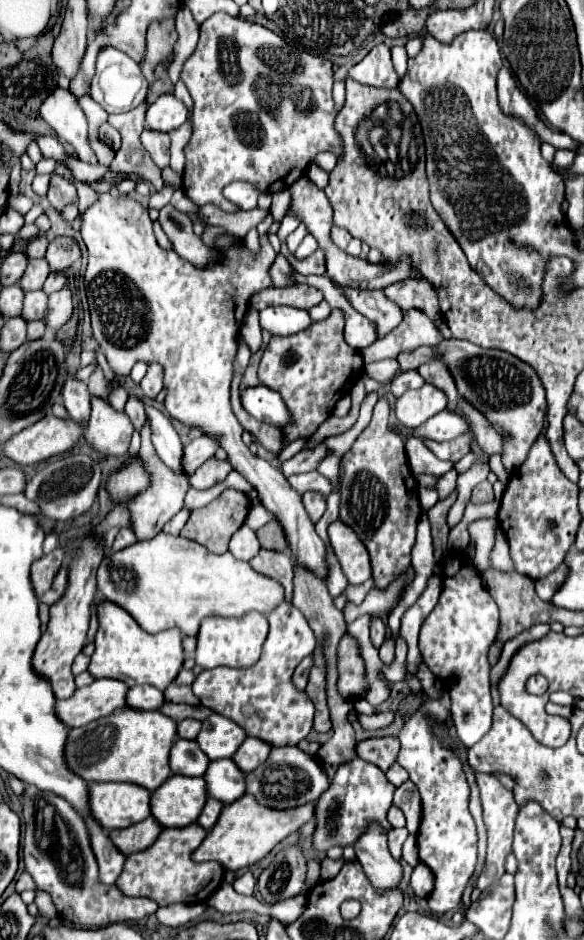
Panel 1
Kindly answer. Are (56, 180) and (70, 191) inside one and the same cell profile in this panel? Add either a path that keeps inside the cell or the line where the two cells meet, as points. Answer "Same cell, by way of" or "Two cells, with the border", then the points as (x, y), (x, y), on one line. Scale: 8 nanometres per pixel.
Same cell, by way of (63, 185)

